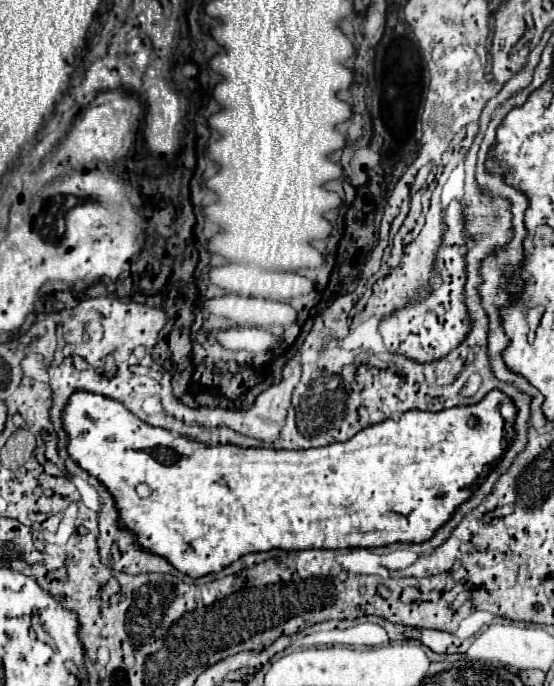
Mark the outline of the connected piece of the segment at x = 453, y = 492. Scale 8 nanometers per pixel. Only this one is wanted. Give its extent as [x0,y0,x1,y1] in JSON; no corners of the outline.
[61,389,517,579]

